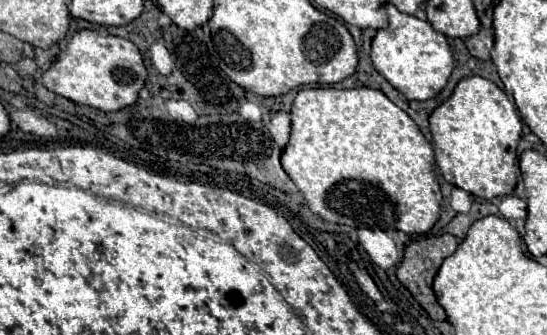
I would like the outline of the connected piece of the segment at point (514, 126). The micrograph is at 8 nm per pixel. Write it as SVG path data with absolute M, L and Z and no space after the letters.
M481 76L459 80L453 94L429 116L429 130L439 173L449 184L463 188L465 192L479 198L489 200L495 196L509 196L517 184L517 142L522 136L522 125L515 104L497 84Z

